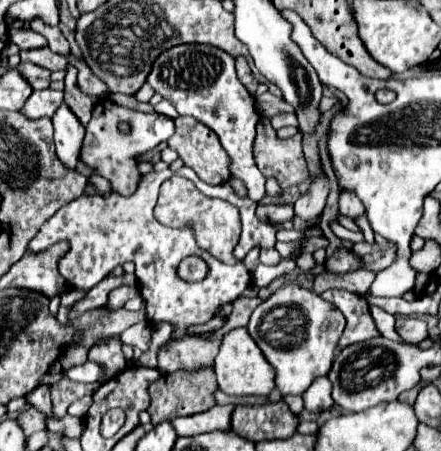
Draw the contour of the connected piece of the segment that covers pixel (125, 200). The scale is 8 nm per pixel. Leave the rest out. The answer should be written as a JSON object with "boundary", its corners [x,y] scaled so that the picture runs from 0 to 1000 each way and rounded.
{"boundary":[[[410,370],[410,392],[433,397],[451,424],[460,424],[474,437],[510,437],[510,446],[519,446],[524,455],[533,455],[542,463],[551,512],[546,512],[546,530],[528,557],[533,574],[537,574],[533,588],[506,588],[497,574],[478,570],[478,579],[469,579],[474,596],[469,596],[465,619],[456,619],[447,627],[406,619],[401,588],[410,574],[420,574],[429,565],[451,570],[451,565],[474,565],[474,561],[442,539],[438,508],[431,499],[410,503],[410,508],[392,508],[392,503],[365,499],[347,481],[347,459],[356,450],[361,410],[374,397],[383,397],[388,388],[392,388],[388,375],[347,379],[338,388],[324,388],[311,424],[293,437],[252,428],[247,437],[188,432],[188,437],[161,446],[156,455],[138,459],[111,490],[98,494],[93,517],[66,539],[66,557],[93,561],[107,548],[116,548],[125,534],[143,534],[143,530],[156,534],[161,557],[134,579],[134,605],[152,619],[152,627],[161,636],[197,641],[197,645],[206,636],[215,636],[229,619],[238,619],[256,601],[256,592],[279,588],[283,579],[302,579],[306,610],[320,627],[320,654],[329,663],[333,707],[342,716],[361,716],[361,712],[388,716],[397,725],[388,756],[397,756],[397,752],[424,743],[429,721],[469,716],[501,676],[533,667],[565,636],[569,610],[565,610],[560,592],[551,588],[551,570],[574,548],[619,548],[624,543],[624,508],[619,508],[619,499],[605,499],[605,543],[596,543],[596,490],[587,490],[578,477],[578,459],[583,459],[578,446],[569,446],[565,437],[537,437],[528,428],[528,419],[519,415],[519,406],[474,415],[442,388],[438,375]]]}

